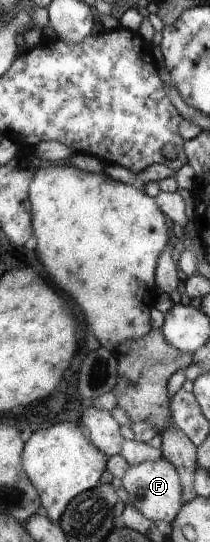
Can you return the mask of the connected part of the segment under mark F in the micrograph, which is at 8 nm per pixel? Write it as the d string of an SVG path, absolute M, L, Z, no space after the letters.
M168 459L156 461L144 461L143 463L131 466L128 472L121 478L124 490L128 492L128 502L138 509L142 516L151 521L172 522L182 508L182 478L177 467Z

